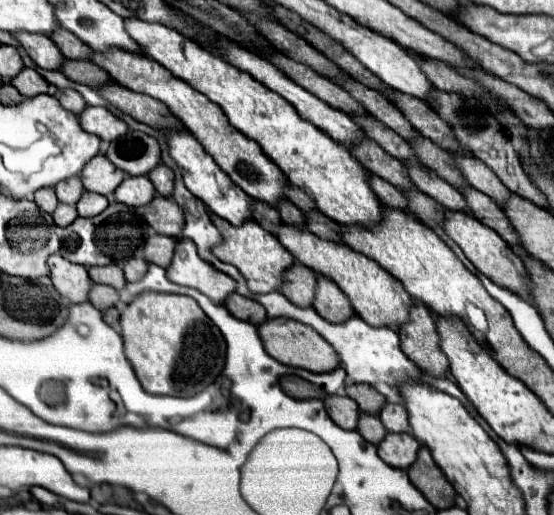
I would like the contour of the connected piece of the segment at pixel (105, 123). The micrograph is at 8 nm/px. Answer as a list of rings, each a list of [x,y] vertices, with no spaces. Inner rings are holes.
[[[85,107],[85,111],[79,115],[79,123],[85,131],[89,131],[105,141],[113,141],[127,133],[125,121],[115,117],[105,107]]]

